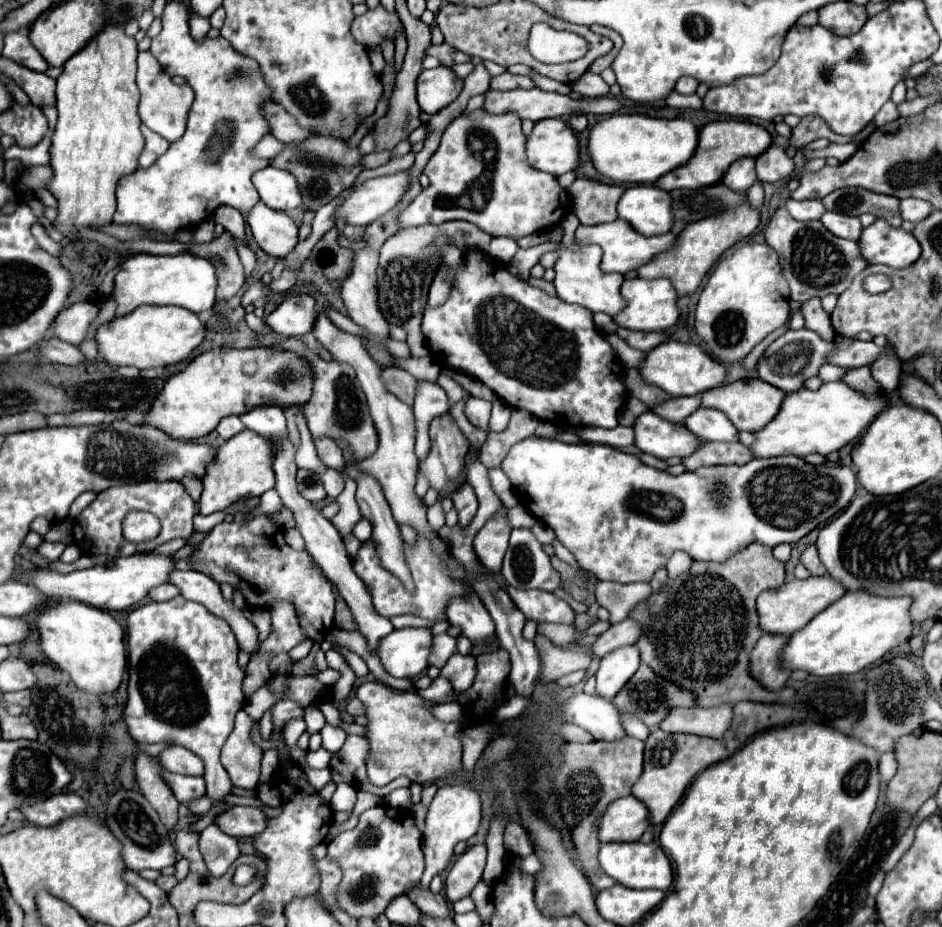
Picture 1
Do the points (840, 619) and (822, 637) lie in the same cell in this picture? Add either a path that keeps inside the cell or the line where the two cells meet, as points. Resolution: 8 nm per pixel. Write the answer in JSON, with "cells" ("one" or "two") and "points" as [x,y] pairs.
{"cells":"one","points":[[828,626]]}

